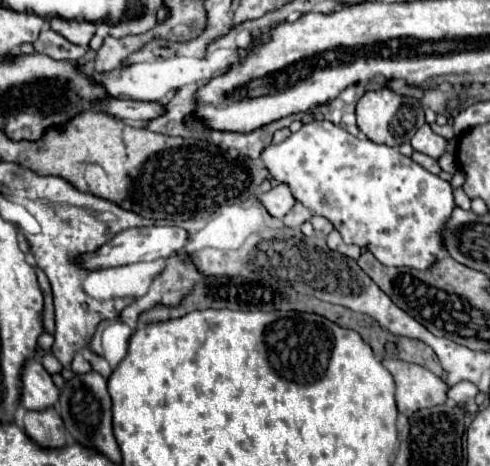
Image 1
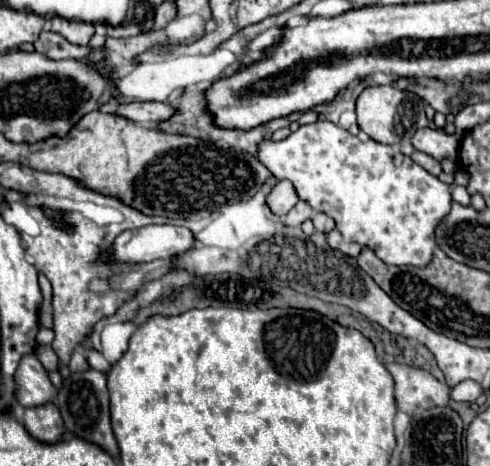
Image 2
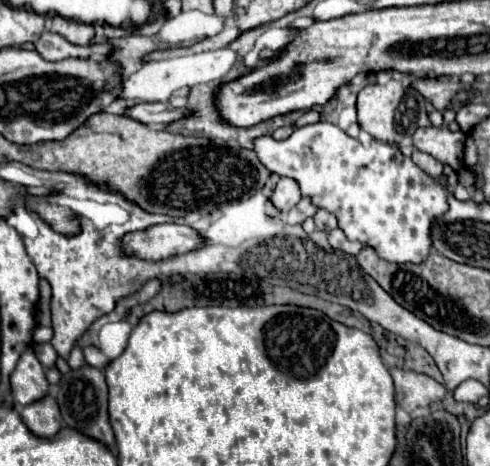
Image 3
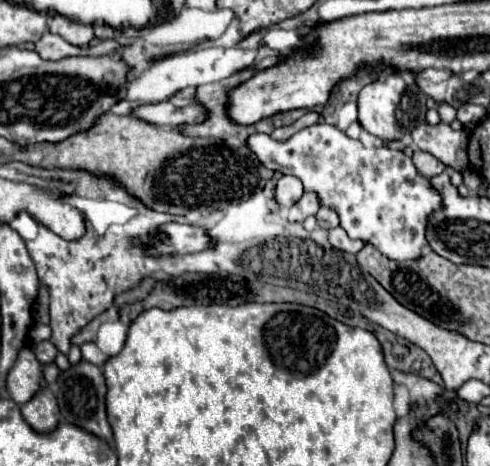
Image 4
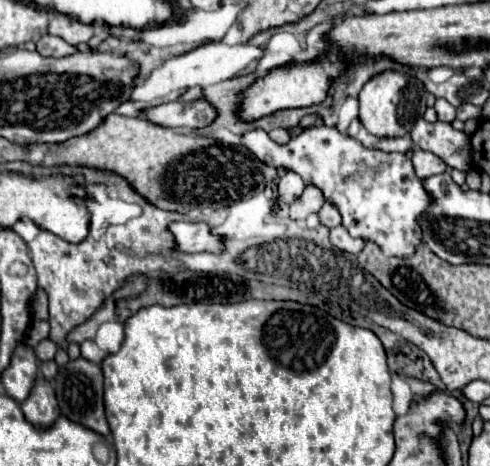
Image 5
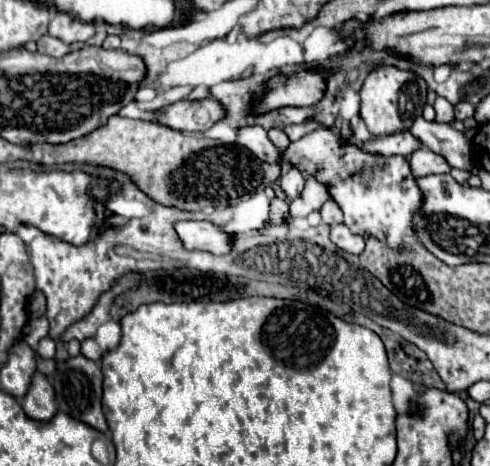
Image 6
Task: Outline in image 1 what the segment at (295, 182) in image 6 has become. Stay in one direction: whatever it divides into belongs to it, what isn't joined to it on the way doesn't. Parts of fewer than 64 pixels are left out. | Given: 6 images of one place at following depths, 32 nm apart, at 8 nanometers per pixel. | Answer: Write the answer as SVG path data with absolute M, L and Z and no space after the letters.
M278 184L272 190L260 194L260 202L272 218L282 218L296 204L296 200L292 200L292 194L288 192L286 184Z

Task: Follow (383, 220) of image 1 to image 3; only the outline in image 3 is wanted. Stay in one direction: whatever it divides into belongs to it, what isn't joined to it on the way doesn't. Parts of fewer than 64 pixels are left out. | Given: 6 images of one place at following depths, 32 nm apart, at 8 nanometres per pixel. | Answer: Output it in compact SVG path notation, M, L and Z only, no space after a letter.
M316 122L294 130L290 138L280 142L270 136L262 136L254 142L254 152L270 172L280 178L292 178L300 186L300 194L312 198L316 208L324 208L334 214L338 228L348 240L358 240L364 246L374 248L386 262L422 264L428 260L432 252L432 224L448 210L448 190L440 180L432 178L408 156L404 156L400 148L382 142L364 146L358 138L348 136L336 124Z

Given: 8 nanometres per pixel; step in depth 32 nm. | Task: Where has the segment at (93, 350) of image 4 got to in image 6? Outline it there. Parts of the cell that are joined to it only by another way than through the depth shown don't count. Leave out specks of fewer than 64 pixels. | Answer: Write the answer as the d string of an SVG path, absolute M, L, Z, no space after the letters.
M88 338L88 340L84 340L84 342L82 342L82 356L86 356L86 358L90 358L90 360L98 362L98 360L104 356L104 352L102 352L102 350L100 350L100 346L96 344L96 340Z

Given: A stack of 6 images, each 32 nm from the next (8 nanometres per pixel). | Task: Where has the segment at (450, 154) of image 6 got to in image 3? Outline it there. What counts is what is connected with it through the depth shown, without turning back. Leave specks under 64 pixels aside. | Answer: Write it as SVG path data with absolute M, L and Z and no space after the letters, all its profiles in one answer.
M446 126L440 128L418 128L412 136L414 146L420 152L434 156L436 160L450 164L454 170L462 168L462 152L464 152L464 132L450 132Z

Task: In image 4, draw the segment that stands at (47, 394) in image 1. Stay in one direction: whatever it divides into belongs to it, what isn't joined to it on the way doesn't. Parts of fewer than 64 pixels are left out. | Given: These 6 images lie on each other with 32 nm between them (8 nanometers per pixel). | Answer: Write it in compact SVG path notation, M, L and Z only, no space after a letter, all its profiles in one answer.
M32 348L20 350L14 368L8 372L8 394L16 404L26 404L46 386L42 364L34 356Z

